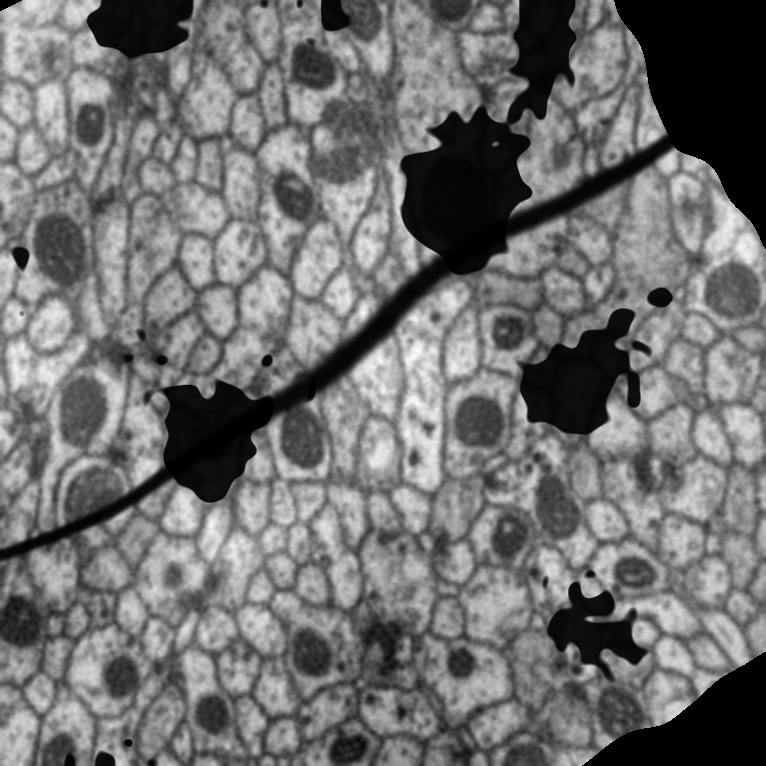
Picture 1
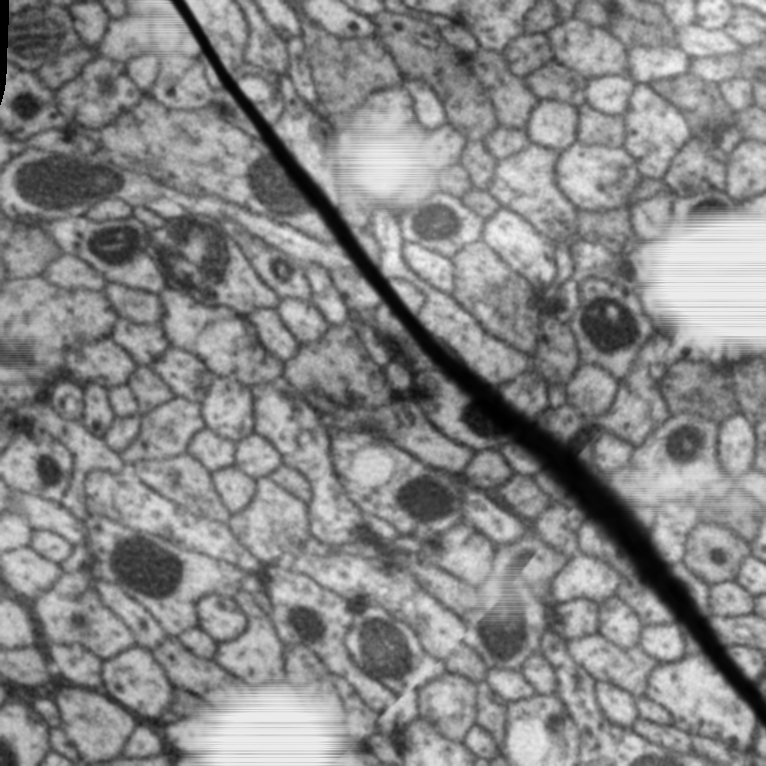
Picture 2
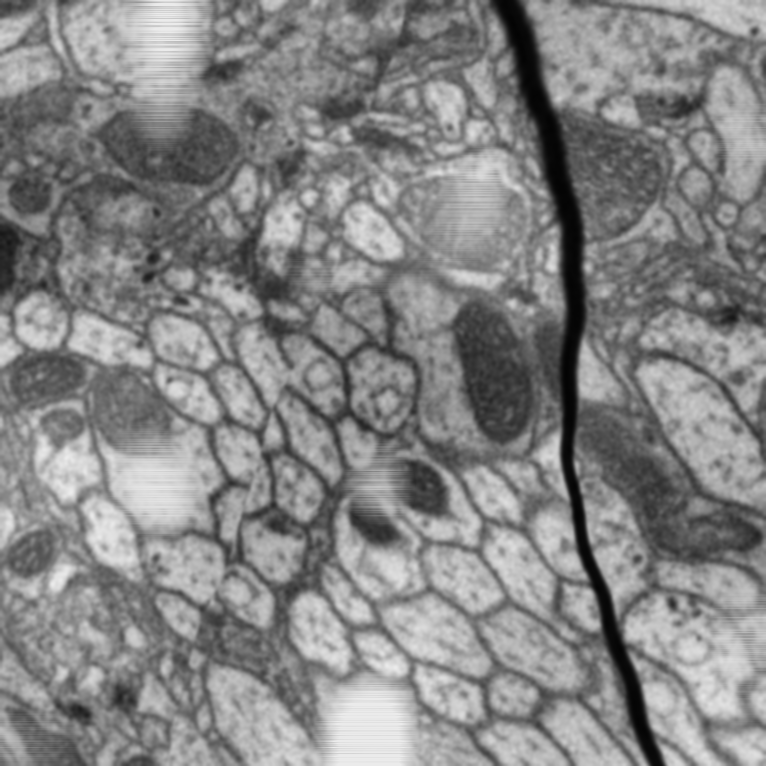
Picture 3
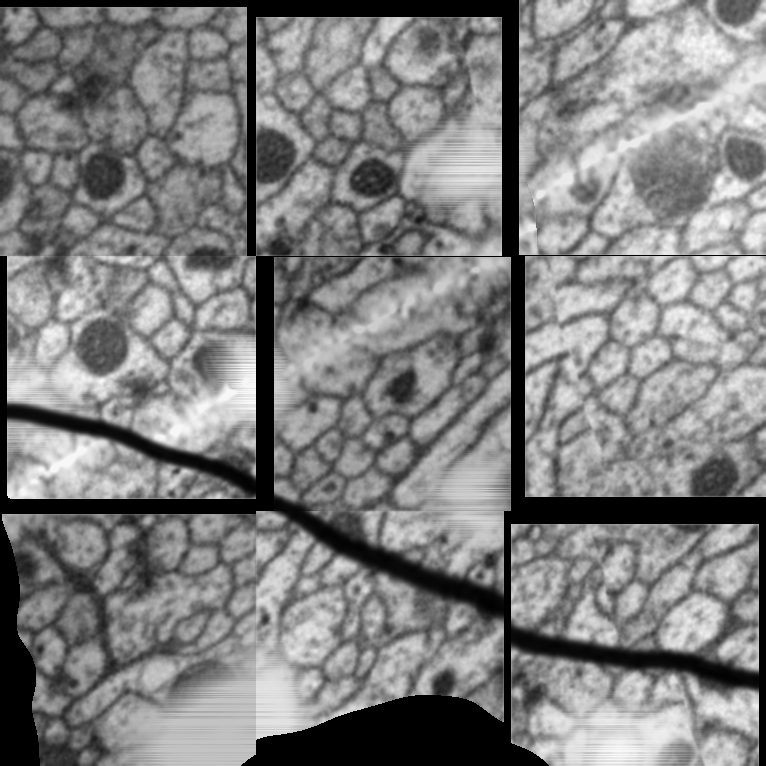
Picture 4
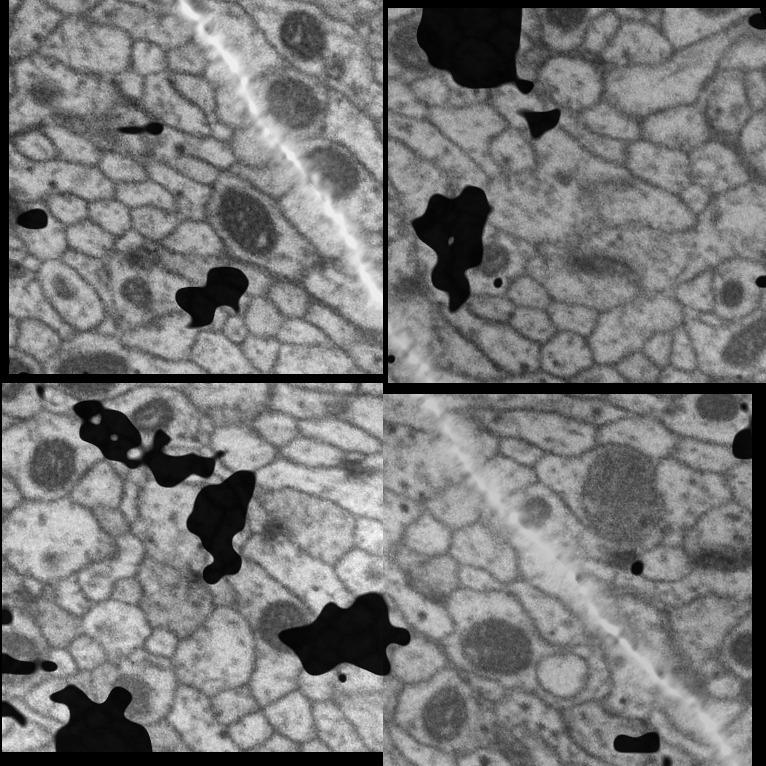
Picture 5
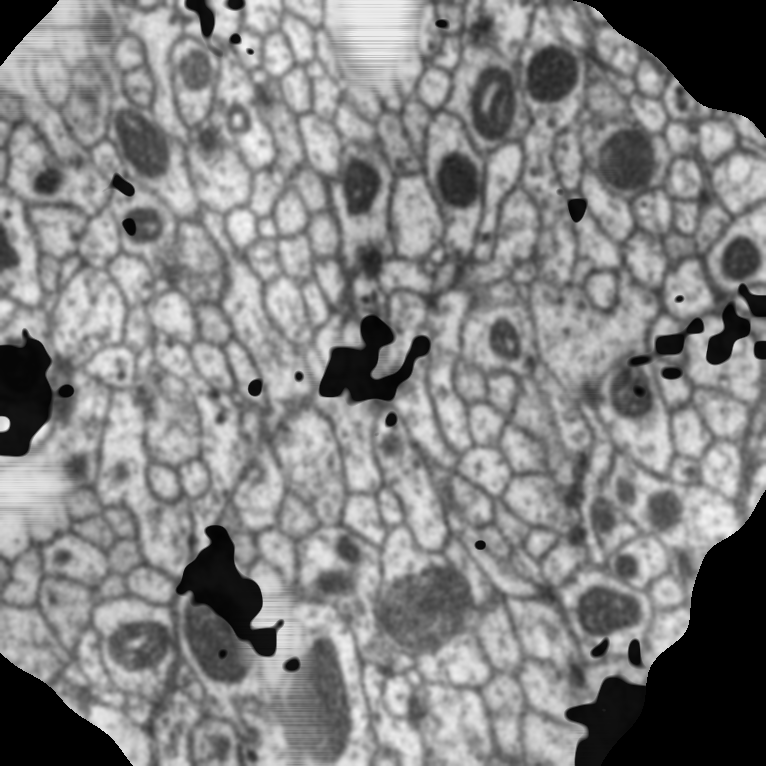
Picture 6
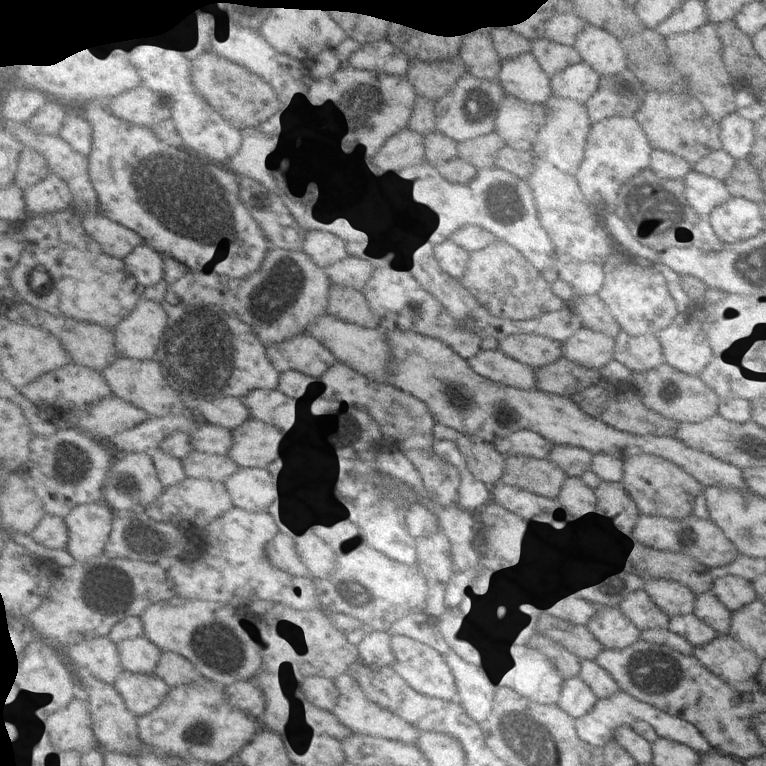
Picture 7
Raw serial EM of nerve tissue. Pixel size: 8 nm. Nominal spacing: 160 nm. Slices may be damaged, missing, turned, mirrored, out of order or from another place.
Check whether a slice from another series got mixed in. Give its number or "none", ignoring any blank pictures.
3

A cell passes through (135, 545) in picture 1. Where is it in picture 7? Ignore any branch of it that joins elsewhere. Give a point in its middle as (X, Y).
(568, 666)

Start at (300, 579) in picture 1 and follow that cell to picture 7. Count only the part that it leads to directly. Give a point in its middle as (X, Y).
(659, 488)

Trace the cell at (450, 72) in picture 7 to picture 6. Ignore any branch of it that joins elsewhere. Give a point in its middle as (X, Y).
(67, 605)

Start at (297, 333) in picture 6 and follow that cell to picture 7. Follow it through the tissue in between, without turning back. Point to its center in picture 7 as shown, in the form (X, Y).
(524, 443)

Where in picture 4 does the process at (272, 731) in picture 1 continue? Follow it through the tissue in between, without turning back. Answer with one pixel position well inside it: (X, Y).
(168, 543)

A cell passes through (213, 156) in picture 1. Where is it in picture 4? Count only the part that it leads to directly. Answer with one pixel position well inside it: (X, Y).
(711, 289)

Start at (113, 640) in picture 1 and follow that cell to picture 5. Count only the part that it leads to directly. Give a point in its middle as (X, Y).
(160, 99)

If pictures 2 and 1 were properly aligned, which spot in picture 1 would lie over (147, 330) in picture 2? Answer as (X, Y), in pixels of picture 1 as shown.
(259, 143)

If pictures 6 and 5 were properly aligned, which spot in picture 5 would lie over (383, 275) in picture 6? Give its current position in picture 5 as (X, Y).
(340, 272)

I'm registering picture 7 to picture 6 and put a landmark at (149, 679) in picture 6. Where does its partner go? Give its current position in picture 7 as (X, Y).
(322, 94)

